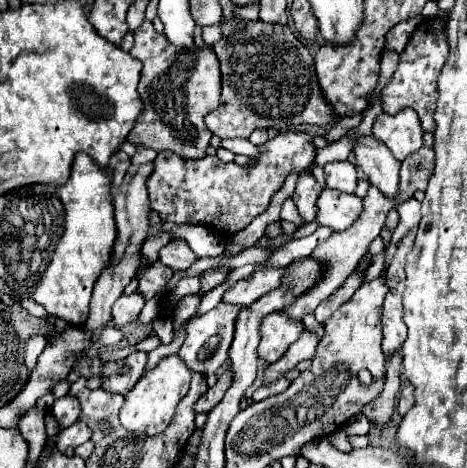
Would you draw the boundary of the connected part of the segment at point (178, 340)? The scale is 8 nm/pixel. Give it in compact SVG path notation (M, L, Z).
M184 322L184 324L182 324L182 328L178 330L178 334L174 334L174 340L171 342L171 344L161 344L156 349L148 353L148 362L144 372L148 372L148 370L155 368L156 364L158 364L158 362L166 355L178 353L186 338L186 324L188 324L188 322Z

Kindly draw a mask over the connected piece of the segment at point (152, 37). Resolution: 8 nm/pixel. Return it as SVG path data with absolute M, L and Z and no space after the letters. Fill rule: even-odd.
M144 20L142 26L134 30L134 48L130 54L144 64L138 84L144 108L126 140L156 152L172 150L186 160L204 158L212 138L212 132L208 132L204 124L204 116L220 104L220 66L212 48L178 48L168 44L168 38L156 34L152 22Z

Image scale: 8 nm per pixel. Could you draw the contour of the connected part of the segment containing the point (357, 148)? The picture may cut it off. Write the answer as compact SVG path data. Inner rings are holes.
M360 136L356 138L352 152L356 156L356 166L368 176L368 180L386 196L396 196L400 162L396 162L390 148L374 136Z

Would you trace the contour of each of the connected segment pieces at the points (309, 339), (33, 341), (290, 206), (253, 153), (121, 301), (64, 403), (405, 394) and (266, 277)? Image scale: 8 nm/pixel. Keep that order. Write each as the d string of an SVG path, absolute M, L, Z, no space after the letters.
M302 330L300 338L286 350L286 354L278 362L274 362L274 364L268 366L268 370L264 372L264 384L282 378L288 370L296 368L298 362L302 362L306 358L314 358L318 342L320 342L320 338L316 336L316 332Z
M33 336L26 342L24 362L28 370L33 370L38 362L38 356L46 346L46 340L42 336Z
M290 198L284 200L284 204L282 204L282 212L280 212L280 218L282 218L282 220L290 220L292 224L296 224L296 228L302 228L302 226L306 224L304 218L300 218L300 214L298 214L298 210L296 210L296 206L294 206L294 202L292 202Z
M225 139L221 141L219 148L221 147L232 151L236 155L245 155L254 158L260 156L258 147L253 145L248 139Z
M134 292L130 296L120 296L112 308L112 318L116 326L126 326L130 324L142 310L144 298L140 292Z
M70 394L64 396L64 398L56 398L56 402L52 406L52 412L58 418L60 426L66 428L68 424L74 424L78 420L78 416L80 416L80 402L78 402L78 398L74 398Z
M406 386L400 392L400 400L398 400L398 412L400 412L400 416L404 416L412 406L414 406L414 388Z
M270 268L270 270L264 270L264 272L254 272L250 278L238 280L232 288L228 288L222 294L222 302L240 304L242 308L248 308L254 300L258 300L266 292L270 292L272 288L278 288L282 276L284 276L284 268L282 270Z

